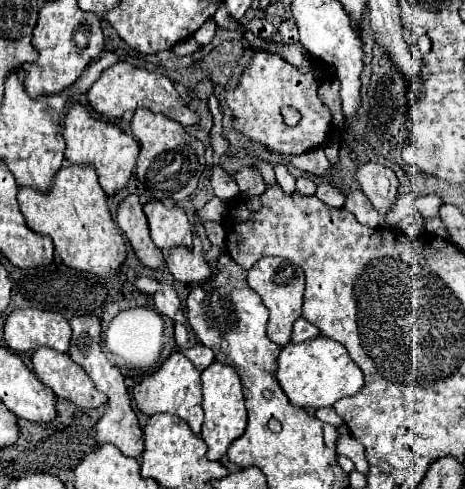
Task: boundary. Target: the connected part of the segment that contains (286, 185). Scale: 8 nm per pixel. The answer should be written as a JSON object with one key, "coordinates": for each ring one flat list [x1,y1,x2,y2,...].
{"coordinates":[[279,164,275,167,275,183,283,189,283,193,293,193,295,191,296,179,289,172,284,164]]}

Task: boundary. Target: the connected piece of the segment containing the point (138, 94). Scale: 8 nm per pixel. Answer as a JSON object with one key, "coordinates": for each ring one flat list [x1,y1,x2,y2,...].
{"coordinates":[[115,63,107,71,103,71,101,77,89,89,87,101,93,111,97,111,99,115,109,117,109,119,119,119,125,111,135,111,141,107,141,109,149,109,153,113,167,115,169,119,181,123,183,127,197,123,197,115,189,113,189,107,183,103,183,99,175,91,171,79,167,79,161,73,151,73,151,71,131,67,127,63]]}

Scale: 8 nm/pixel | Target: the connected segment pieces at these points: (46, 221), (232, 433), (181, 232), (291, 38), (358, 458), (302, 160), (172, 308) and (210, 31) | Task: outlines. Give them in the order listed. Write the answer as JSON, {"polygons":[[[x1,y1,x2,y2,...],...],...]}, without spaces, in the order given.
{"polygons":[[[63,167,47,195,39,195,29,187,23,187,19,189,17,199,27,227,39,235,51,237,55,253,69,269,85,271,101,279,115,277,119,273,127,247,119,227,111,219,107,197,103,197,93,167]],[[213,361,205,371,201,371,201,383,203,383,203,411,205,411,205,421,201,427,201,439,207,445,207,459,209,461,219,461,229,445,239,439,245,433,245,423,247,423,247,411,241,395,241,383,239,377,235,375,235,369]],[[151,201,143,207,151,239,159,249,171,249,177,245,191,247,191,223,181,207,165,207,161,201]],[[293,19,284,20,278,27,278,31,285,44,295,44,299,42,299,33]],[[341,435,337,439,337,453,349,457,355,463,355,469,361,473,367,473,367,459,365,459,365,449,363,445,351,437,351,435]],[[315,149,315,151,307,151,303,155,285,155,281,153,281,157,285,161,289,161,293,167,305,171,305,173,311,173,311,175,317,175,317,177,331,177,331,163,327,161,323,149]],[[163,283,161,287,163,287,163,293,157,293,157,295,153,297,157,313,169,317,169,319,175,321,175,323,185,323,185,315,183,315,183,311,181,311,181,301,179,301,175,289,173,289,171,285,167,285,167,283]],[[209,19,209,21,207,21,207,23,193,35,193,39,197,41,199,47,207,47,207,45,211,43,211,39,213,39,213,35,215,35,215,27,217,27,215,21]]]}

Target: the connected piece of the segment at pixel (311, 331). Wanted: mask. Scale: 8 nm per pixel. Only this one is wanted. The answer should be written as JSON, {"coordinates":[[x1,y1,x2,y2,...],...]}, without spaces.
{"coordinates":[[299,317,293,323,293,333,291,333,291,343,303,343,309,341,313,337,317,337,319,333,315,333,315,327,311,327,311,323,307,323,303,317]]}

